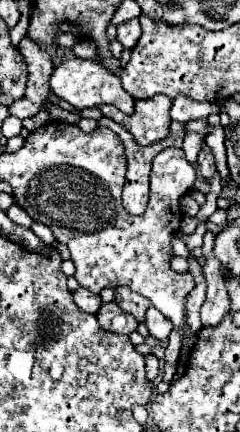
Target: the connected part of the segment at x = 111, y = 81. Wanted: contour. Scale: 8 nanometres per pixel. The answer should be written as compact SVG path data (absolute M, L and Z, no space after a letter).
M74 57L74 59L60 63L58 67L54 67L54 71L50 75L50 89L56 97L70 103L74 109L90 109L90 107L100 107L100 105L108 103L108 105L118 107L126 115L134 113L134 99L128 97L128 93L124 93L124 89L120 85L120 77L116 73L104 69L98 61Z

